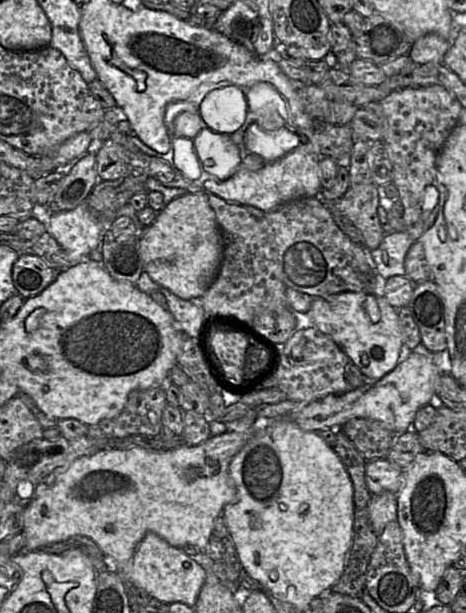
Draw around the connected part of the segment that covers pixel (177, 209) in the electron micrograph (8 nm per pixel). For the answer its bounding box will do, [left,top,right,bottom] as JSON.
[139,193,224,298]

